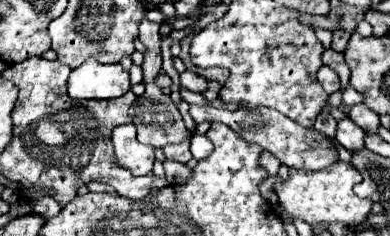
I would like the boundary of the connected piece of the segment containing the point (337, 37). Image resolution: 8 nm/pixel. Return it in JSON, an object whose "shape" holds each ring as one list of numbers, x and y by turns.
{"shape":[[335,29,335,31,333,31,331,49,333,49,333,51,343,53,343,51,345,51,345,47,347,47,347,41,349,41,349,33,347,33,347,31,341,31,341,29]]}

